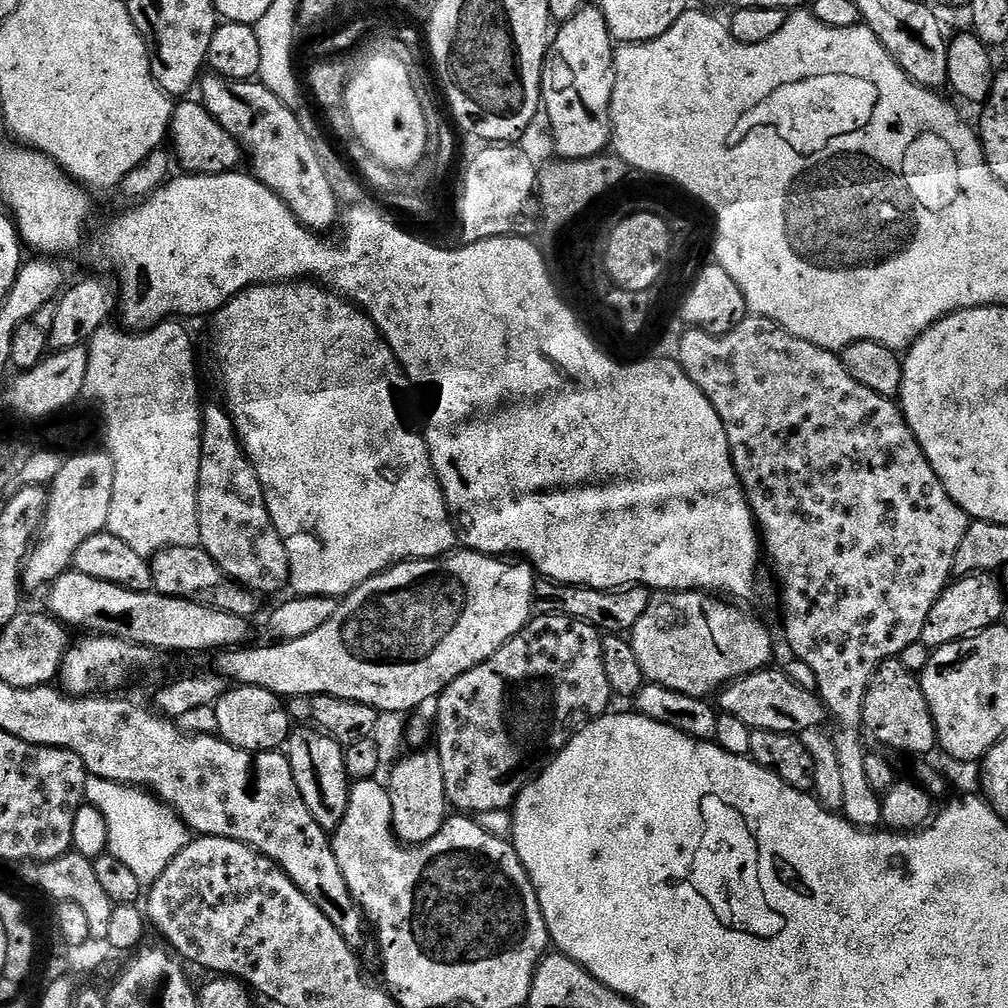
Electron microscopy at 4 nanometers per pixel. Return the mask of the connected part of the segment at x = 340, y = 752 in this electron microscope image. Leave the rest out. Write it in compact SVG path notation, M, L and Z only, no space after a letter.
M300 726L286 741L286 755L291 764L291 773L294 774L294 782L298 785L298 792L302 794L306 808L324 831L335 831L345 817L352 785L346 770L344 746L332 736L327 736L313 727Z

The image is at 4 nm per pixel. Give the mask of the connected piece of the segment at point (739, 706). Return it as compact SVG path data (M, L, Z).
M772 671L755 672L725 684L718 693L719 711L738 718L738 722L746 722L746 726L753 730L761 728L799 734L821 727L825 723L823 720L826 720L826 713L819 695L810 690L802 690L802 686L794 683L783 671Z

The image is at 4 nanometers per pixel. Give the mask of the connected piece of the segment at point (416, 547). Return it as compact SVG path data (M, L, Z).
M277 282L275 284L255 284L253 288L245 288L239 292L230 303L224 305L219 312L215 313L216 320L216 360L220 363L220 380L224 383L223 403L226 405L228 415L232 417L232 425L236 428L236 433L240 435L240 442L244 445L244 453L254 466L258 474L258 482L262 482L262 490L266 498L266 506L270 510L270 518L278 530L278 534L284 539L286 554L290 558L290 588L297 596L331 596L333 598L343 598L348 593L353 592L360 584L365 584L372 576L377 576L385 568L391 568L393 564L399 564L405 560L434 560L445 554L451 553L458 544L458 533L456 525L452 522L452 516L448 513L448 503L444 497L442 486L436 477L436 471L432 465L432 459L428 453L428 446L424 442L424 437L419 431L416 432L404 421L404 408L400 405L400 380L402 384L402 369L396 360L396 355L390 350L390 346L380 335L380 331L374 326L374 322L368 317L368 313L357 308L355 304L344 299L343 296L321 286L316 282Z

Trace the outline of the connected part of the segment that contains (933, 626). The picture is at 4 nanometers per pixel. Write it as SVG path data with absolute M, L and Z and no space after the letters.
M978 572L975 576L961 576L955 582L949 583L938 602L934 602L930 618L926 618L920 644L928 647L928 650L935 650L1001 623L1005 619L1004 588L996 579L995 575Z

